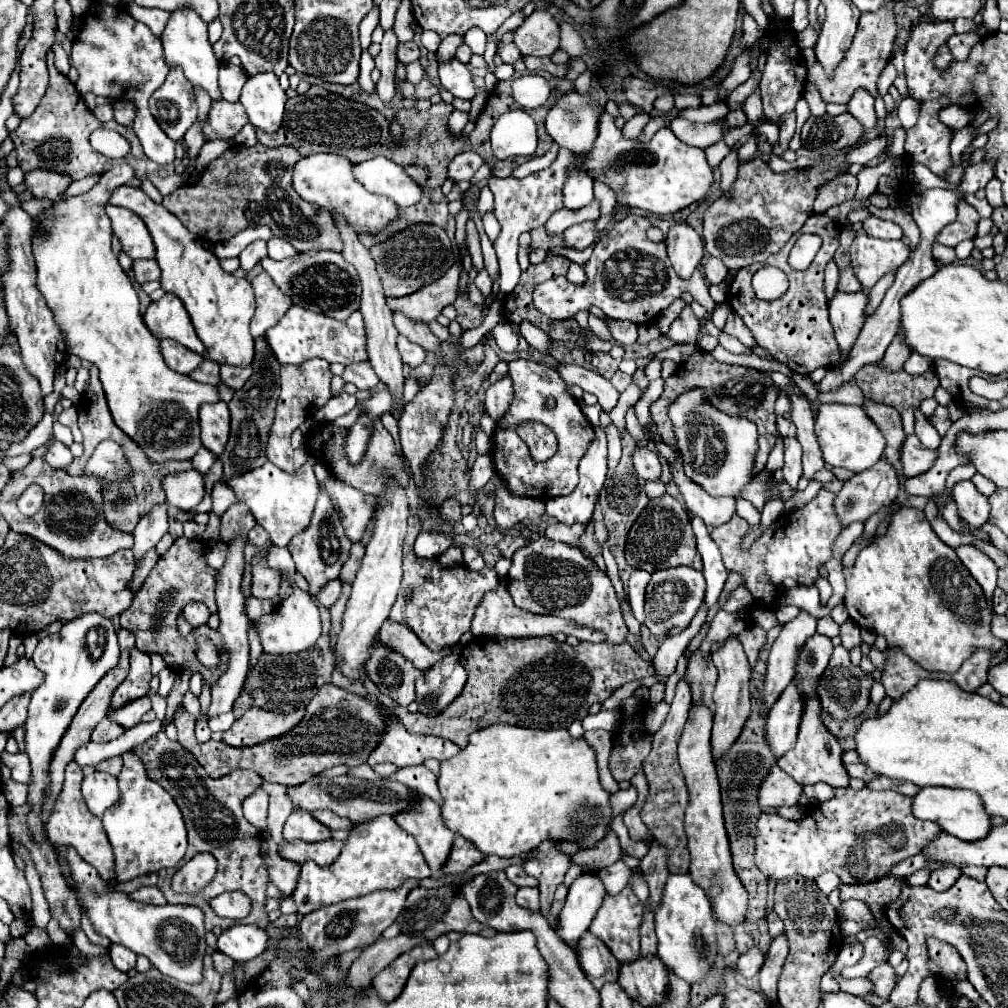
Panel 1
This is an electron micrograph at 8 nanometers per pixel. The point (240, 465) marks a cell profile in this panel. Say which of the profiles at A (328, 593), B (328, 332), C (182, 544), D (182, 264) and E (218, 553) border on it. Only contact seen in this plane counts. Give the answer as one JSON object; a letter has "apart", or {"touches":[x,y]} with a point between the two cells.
{"A":"apart","B":{"touches":[270,351]},"C":"apart","D":{"touches":[254,351]},"E":"apart"}

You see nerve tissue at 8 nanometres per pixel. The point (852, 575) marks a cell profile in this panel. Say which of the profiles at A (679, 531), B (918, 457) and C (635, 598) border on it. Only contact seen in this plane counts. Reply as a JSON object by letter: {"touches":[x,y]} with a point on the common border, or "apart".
{"A":"apart","B":"apart","C":"apart"}

